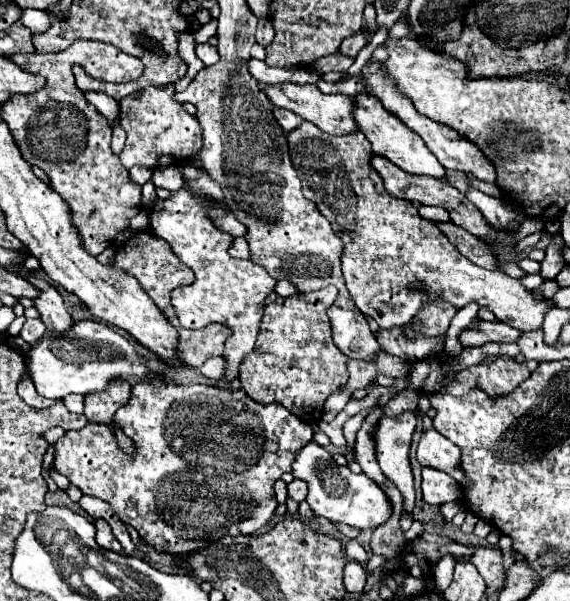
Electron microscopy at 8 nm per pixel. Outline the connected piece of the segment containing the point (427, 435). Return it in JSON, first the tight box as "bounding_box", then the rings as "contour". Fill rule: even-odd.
{"bounding_box":[417,427,467,487],"contour":[[[435,427],[423,431],[417,447],[417,461],[425,467],[449,473],[453,479],[457,479],[457,483],[461,483],[461,487],[467,485],[463,471],[459,471],[459,447],[441,435]]]}

